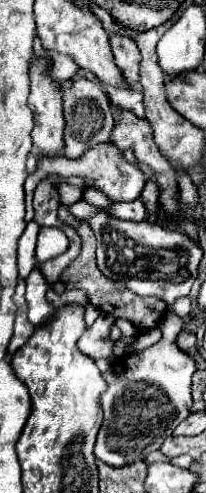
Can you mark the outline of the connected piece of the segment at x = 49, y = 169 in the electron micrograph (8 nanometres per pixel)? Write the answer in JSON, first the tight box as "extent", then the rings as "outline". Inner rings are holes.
{"extent":[25,142,145,223],"outline":[[[105,142],[101,146],[93,146],[93,150],[87,150],[81,158],[77,160],[71,160],[71,158],[65,158],[65,156],[57,156],[57,158],[41,158],[39,164],[37,164],[37,172],[31,174],[25,182],[25,221],[28,223],[34,218],[34,208],[31,206],[31,200],[34,197],[34,190],[39,183],[39,180],[47,178],[47,176],[53,176],[53,174],[61,174],[65,178],[69,176],[81,176],[85,178],[87,182],[91,182],[95,188],[103,190],[113,202],[131,202],[135,200],[143,186],[145,186],[145,178],[141,174],[141,170],[135,166],[135,164],[129,164],[125,158],[123,158],[123,152],[113,144],[113,142]]]}

